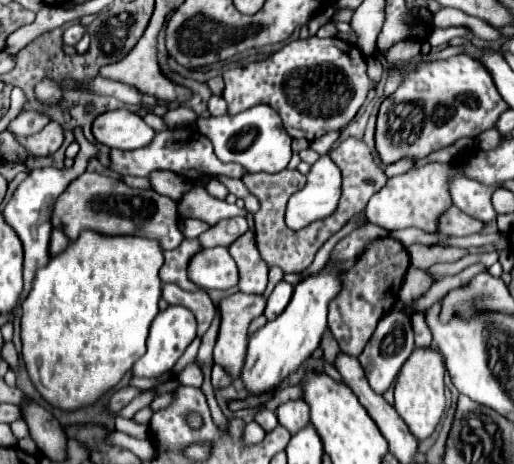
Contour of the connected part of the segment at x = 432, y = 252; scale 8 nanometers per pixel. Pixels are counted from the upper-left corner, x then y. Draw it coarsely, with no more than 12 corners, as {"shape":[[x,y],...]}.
{"shape":[[412,244],[408,254],[416,268],[438,262],[456,262],[464,248],[438,248]]}

